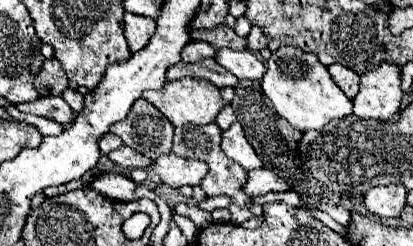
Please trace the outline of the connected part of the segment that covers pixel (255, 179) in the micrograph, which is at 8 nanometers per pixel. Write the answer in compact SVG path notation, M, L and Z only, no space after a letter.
M259 168L259 170L251 170L247 184L243 186L243 190L251 196L263 196L267 192L283 192L283 190L291 190L291 186L287 184L287 180L279 178L275 172L267 170L267 168Z

